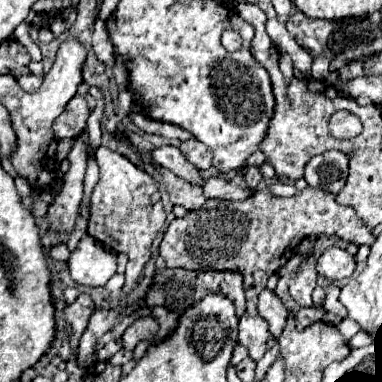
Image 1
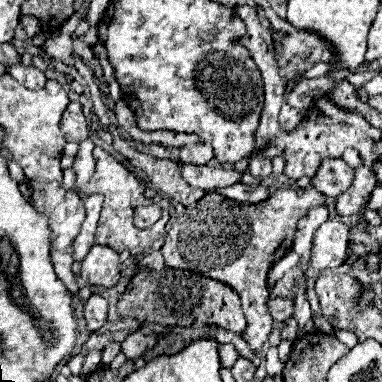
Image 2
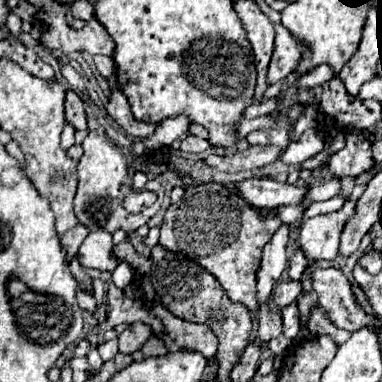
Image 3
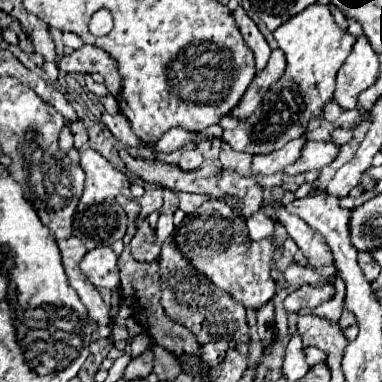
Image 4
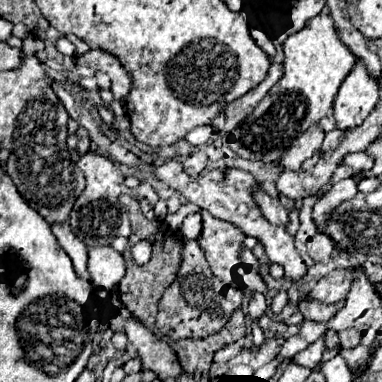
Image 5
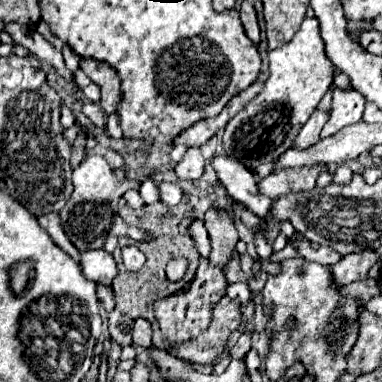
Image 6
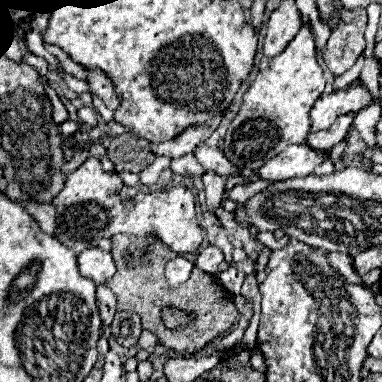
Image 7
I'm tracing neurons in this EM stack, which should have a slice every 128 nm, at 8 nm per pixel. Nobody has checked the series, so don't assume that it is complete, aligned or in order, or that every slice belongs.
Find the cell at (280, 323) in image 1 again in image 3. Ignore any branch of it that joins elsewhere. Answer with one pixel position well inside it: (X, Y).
(286, 293)

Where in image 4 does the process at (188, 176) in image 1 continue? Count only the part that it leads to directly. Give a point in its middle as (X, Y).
(291, 153)

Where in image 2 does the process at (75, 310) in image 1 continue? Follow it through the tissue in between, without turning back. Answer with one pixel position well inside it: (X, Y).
(96, 309)

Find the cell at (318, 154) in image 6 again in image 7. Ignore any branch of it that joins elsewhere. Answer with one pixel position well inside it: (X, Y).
(295, 161)

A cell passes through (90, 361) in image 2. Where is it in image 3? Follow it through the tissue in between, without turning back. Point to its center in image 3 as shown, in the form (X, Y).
(122, 310)

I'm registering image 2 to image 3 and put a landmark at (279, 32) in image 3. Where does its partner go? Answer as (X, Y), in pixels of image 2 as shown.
(278, 42)

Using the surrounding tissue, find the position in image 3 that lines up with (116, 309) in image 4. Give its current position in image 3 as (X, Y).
(110, 294)

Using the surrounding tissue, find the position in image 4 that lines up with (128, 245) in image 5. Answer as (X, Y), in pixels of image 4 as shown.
(125, 246)

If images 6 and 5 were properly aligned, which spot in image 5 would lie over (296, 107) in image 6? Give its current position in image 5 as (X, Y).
(302, 110)

